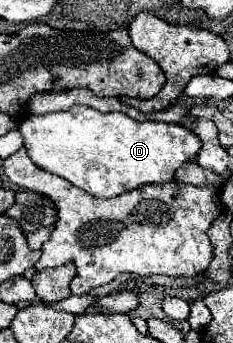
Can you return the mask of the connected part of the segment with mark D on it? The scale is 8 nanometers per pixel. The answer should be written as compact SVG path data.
M72 106L66 112L44 116L30 114L20 122L18 130L36 166L66 178L96 198L114 198L144 184L172 182L174 172L202 148L200 138L180 124L136 122L126 114L102 114L88 106Z

